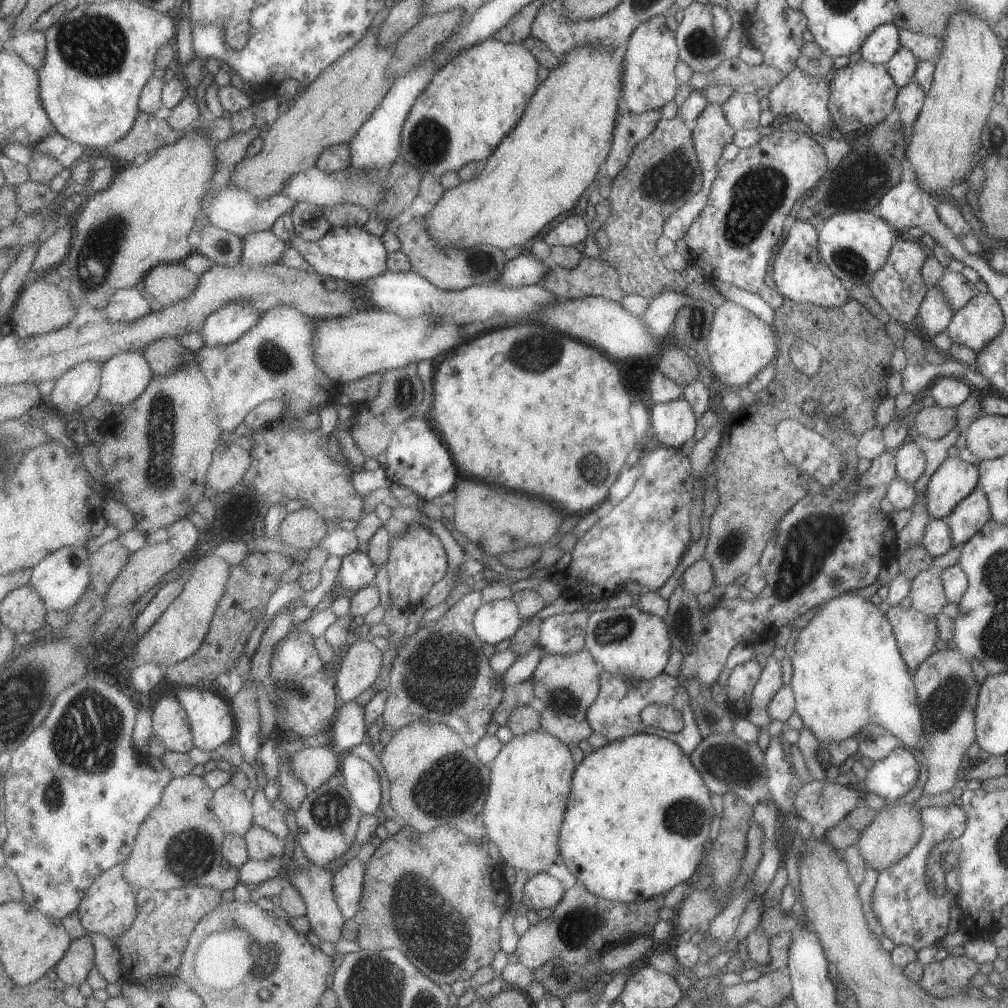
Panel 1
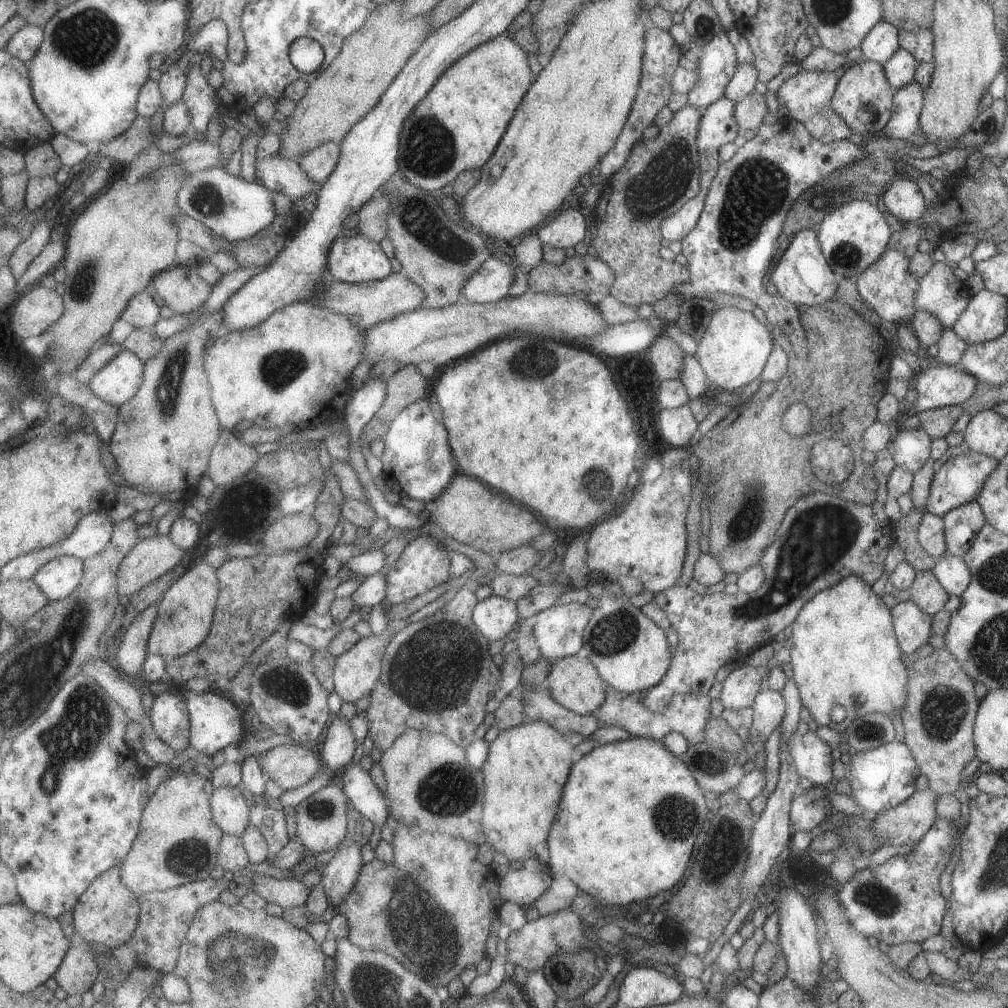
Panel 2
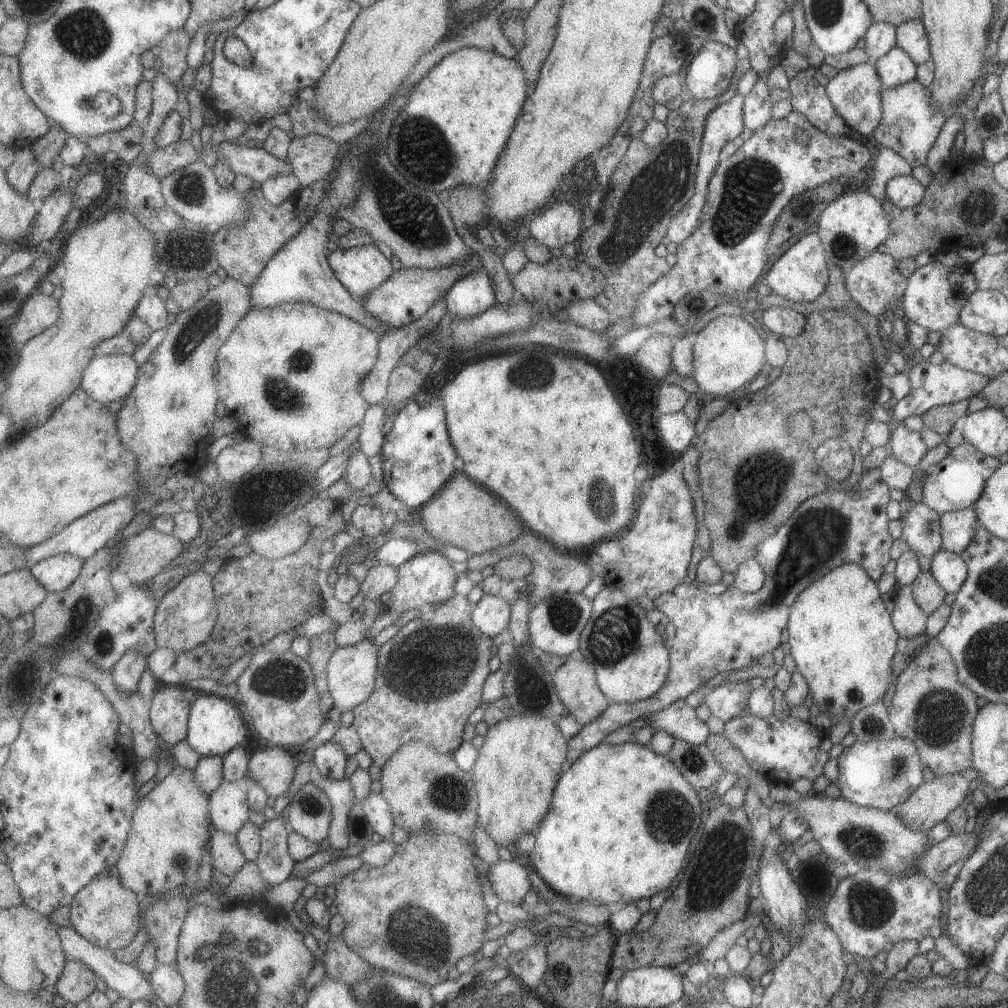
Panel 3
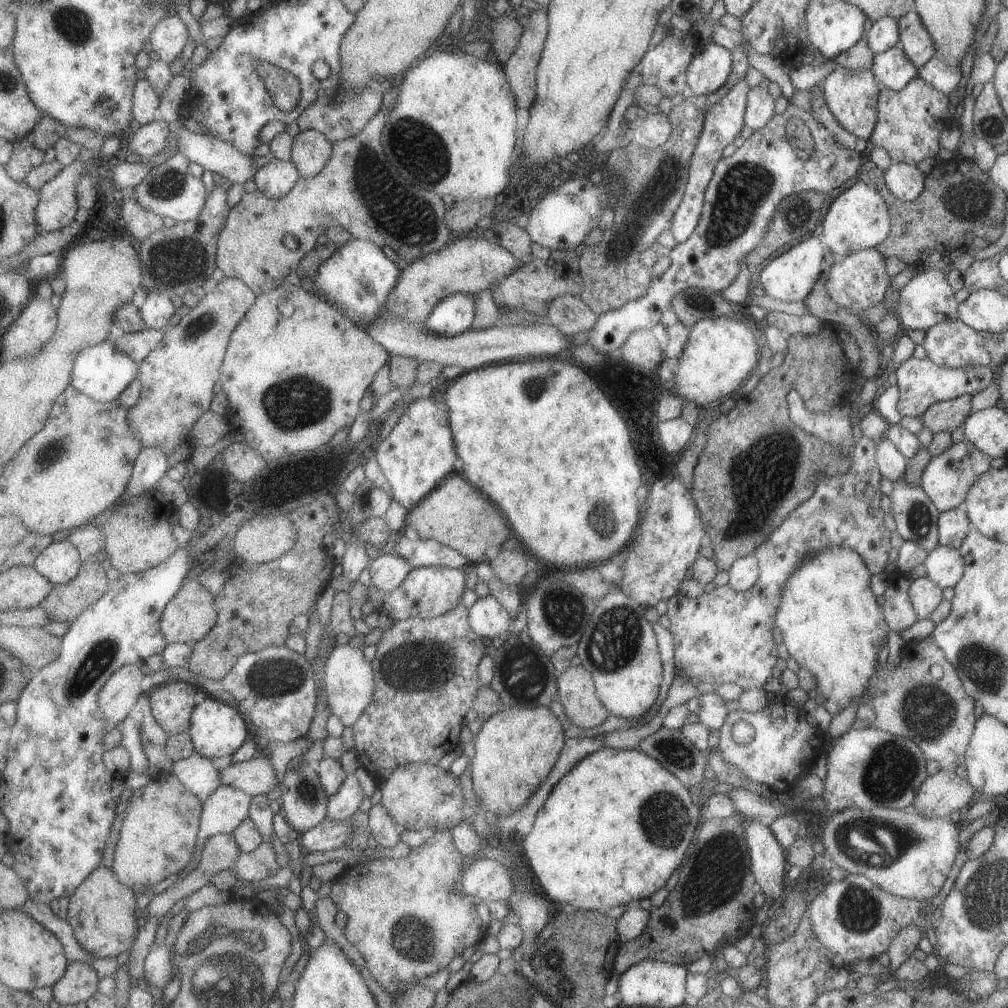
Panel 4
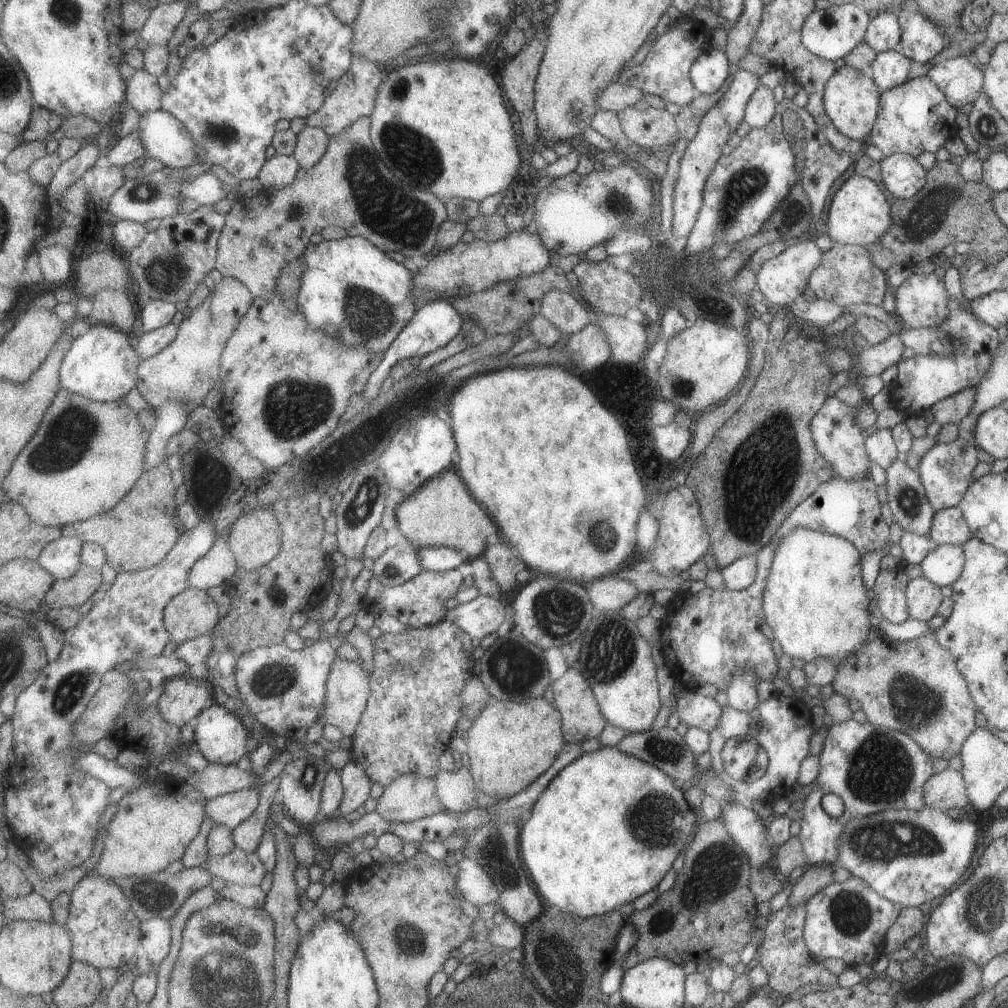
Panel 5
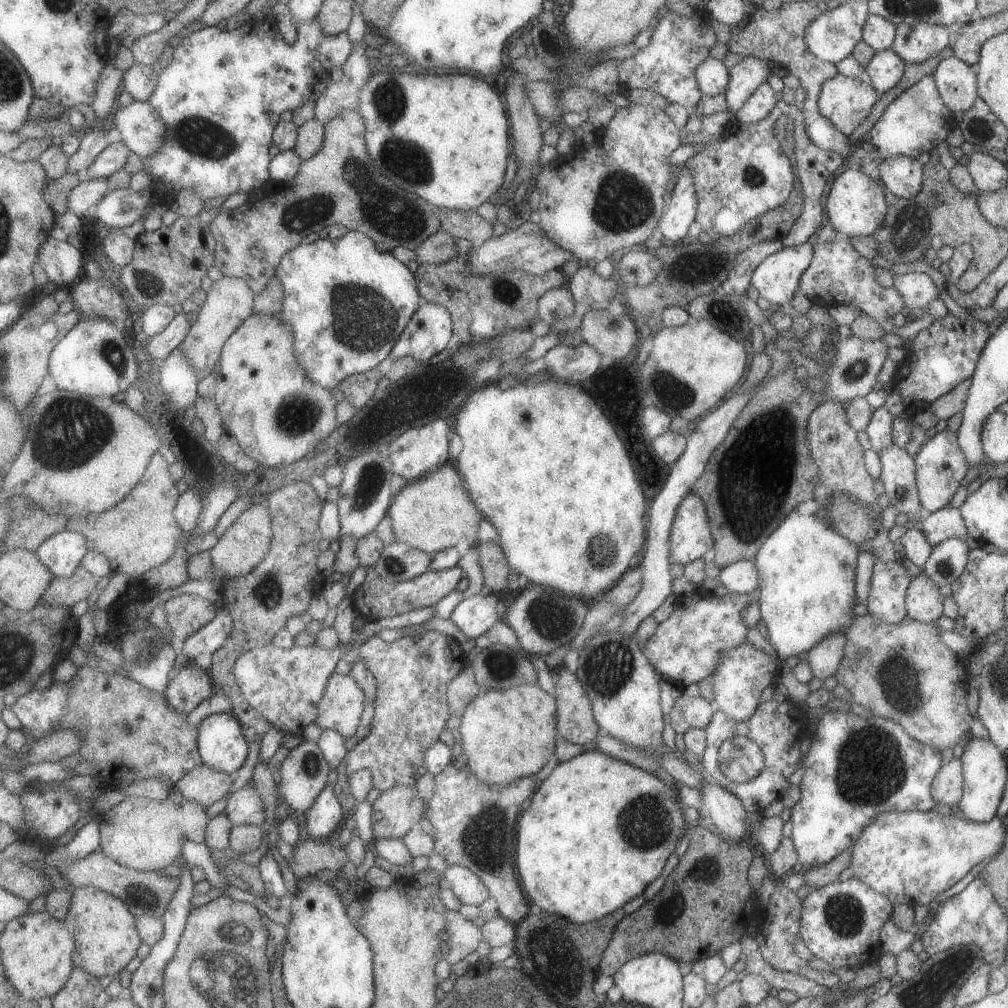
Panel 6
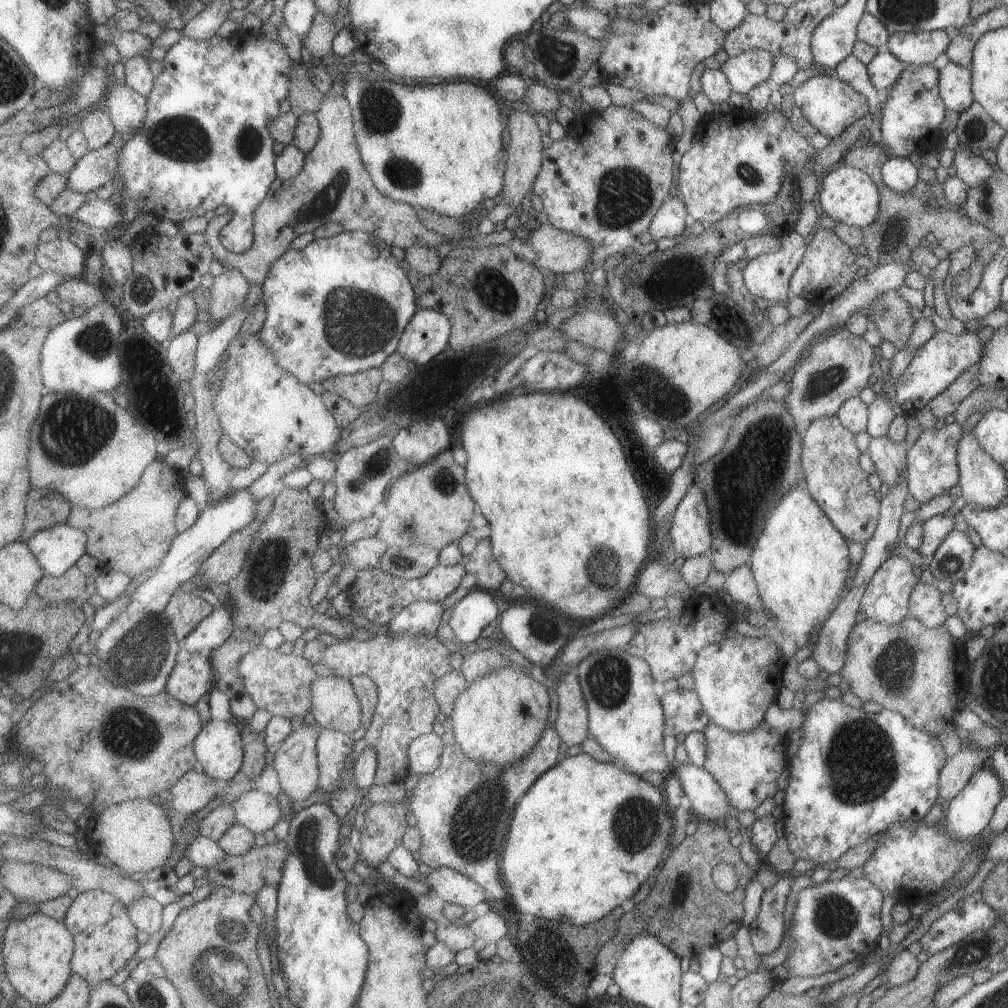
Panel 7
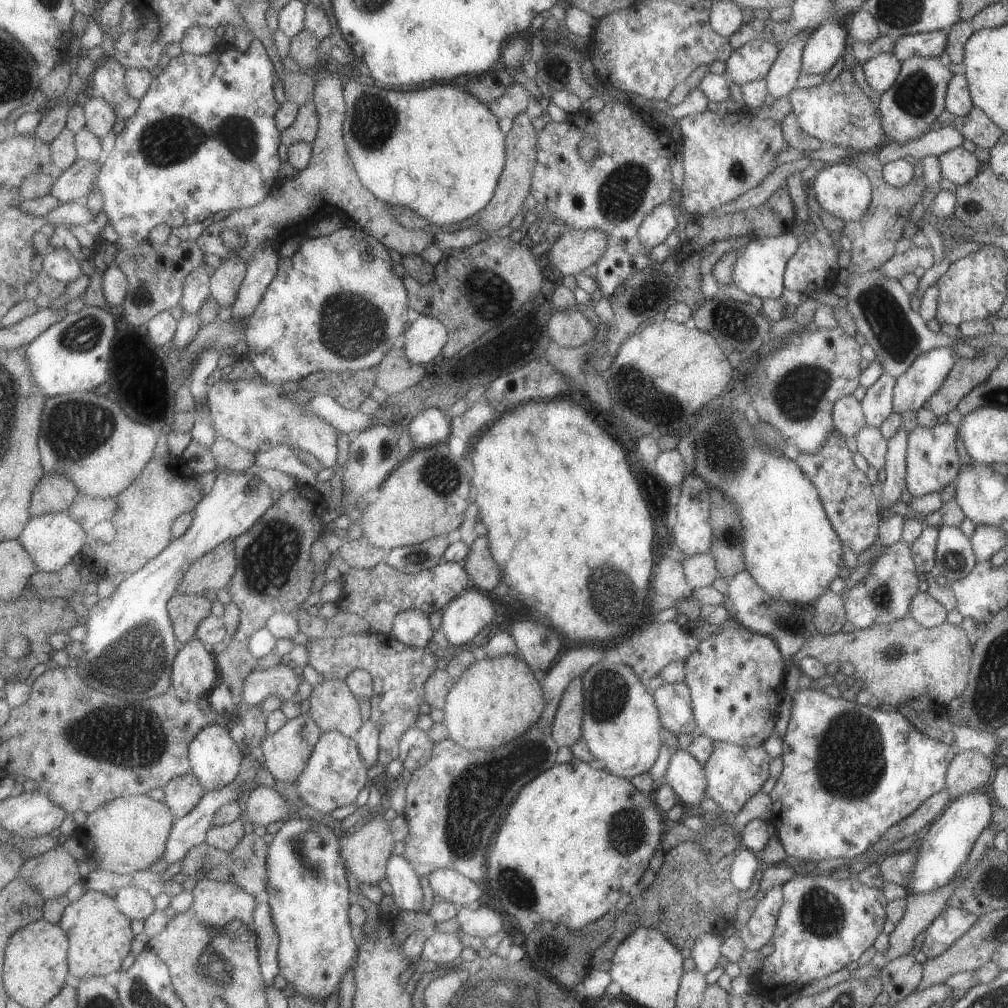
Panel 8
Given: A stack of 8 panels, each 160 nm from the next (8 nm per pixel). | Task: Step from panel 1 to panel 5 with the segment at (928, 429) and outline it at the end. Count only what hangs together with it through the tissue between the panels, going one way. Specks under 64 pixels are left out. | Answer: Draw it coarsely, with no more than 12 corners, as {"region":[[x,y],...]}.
{"region":[[967,387],[934,402],[929,410],[940,426],[958,425],[970,414],[976,390]]}

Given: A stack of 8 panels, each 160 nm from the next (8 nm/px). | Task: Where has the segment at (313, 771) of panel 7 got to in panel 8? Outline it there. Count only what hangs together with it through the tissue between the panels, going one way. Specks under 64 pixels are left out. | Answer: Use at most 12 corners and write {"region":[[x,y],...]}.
{"region":[[309,712],[268,734],[261,763],[296,782],[323,734]]}

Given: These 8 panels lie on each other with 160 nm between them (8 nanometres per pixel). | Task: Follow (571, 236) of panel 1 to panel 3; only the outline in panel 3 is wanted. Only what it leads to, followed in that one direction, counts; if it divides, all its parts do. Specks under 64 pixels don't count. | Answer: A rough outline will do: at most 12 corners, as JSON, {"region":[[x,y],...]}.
{"region":[[552,204],[528,216],[530,236],[543,246],[576,244],[581,209]]}

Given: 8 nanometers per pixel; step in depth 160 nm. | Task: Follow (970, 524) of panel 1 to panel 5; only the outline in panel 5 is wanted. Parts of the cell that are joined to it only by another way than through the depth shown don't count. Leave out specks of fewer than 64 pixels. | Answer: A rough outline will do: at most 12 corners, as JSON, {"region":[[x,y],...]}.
{"region":[[959,507],[934,511],[929,537],[960,546],[972,536]]}

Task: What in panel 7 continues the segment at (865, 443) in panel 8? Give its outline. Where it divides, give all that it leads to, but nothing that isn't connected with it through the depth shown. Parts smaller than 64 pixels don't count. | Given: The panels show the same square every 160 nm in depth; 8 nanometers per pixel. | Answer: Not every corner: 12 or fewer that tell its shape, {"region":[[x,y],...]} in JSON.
{"region":[[887,436],[866,452],[874,472],[893,487],[906,474],[906,449]]}

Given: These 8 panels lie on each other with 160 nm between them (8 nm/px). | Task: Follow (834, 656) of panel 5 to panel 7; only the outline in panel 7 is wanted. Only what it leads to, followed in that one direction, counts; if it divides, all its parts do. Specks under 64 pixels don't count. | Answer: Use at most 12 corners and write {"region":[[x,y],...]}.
{"region":[[803,485],[765,516],[748,564],[785,658],[840,599],[848,541]]}

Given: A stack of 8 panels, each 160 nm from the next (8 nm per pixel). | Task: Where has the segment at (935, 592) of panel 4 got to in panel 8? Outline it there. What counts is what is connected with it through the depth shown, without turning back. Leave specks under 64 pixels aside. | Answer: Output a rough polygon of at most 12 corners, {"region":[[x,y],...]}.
{"region":[[917,591],[907,615],[926,629],[946,622],[946,610]]}

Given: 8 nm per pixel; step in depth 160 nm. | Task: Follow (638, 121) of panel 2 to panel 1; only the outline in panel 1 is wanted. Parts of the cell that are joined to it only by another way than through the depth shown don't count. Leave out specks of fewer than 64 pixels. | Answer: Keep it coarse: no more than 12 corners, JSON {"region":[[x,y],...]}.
{"region":[[665,15],[641,22],[623,54],[621,97],[655,113],[678,88]]}

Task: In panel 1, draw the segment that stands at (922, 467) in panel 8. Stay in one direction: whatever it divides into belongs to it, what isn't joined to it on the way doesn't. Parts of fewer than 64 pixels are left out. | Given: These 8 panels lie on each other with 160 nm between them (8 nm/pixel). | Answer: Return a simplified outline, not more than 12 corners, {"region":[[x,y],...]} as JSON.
{"region":[[947,456],[926,485],[930,518],[945,519],[978,487],[979,470]]}

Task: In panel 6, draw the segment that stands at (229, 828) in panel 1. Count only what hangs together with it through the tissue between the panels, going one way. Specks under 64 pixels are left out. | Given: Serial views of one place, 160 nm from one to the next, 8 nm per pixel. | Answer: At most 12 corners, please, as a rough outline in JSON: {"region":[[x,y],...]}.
{"region":[[247,786],[227,798],[223,811],[237,825],[262,825],[266,808]]}

